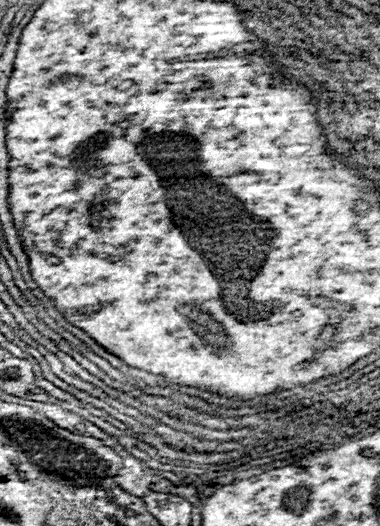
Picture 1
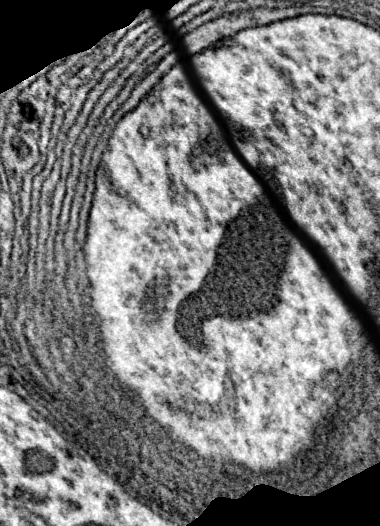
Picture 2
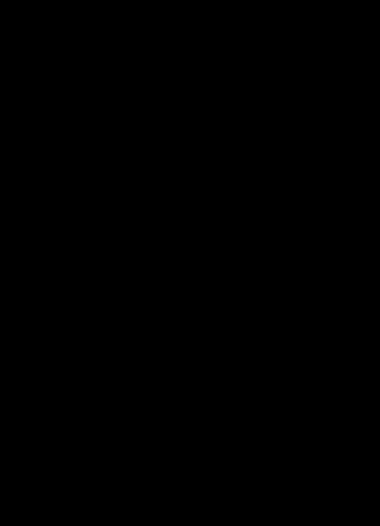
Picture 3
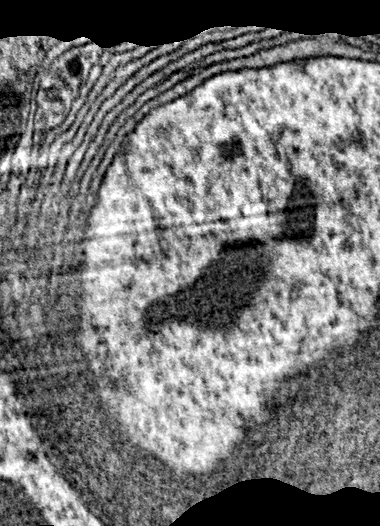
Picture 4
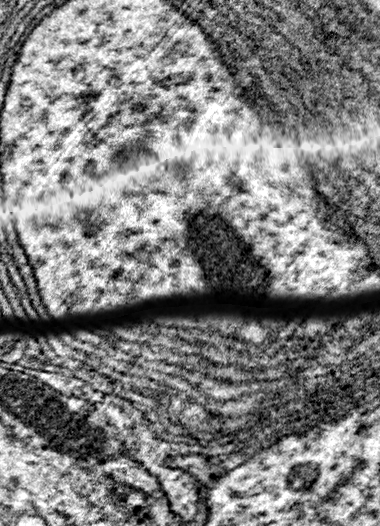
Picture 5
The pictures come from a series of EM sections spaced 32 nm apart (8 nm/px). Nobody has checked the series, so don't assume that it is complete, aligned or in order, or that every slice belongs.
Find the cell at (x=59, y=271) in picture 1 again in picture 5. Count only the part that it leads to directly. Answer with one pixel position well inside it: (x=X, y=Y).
(x=175, y=228)

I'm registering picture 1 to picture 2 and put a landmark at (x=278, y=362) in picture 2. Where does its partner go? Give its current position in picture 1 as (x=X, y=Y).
(x=319, y=248)

